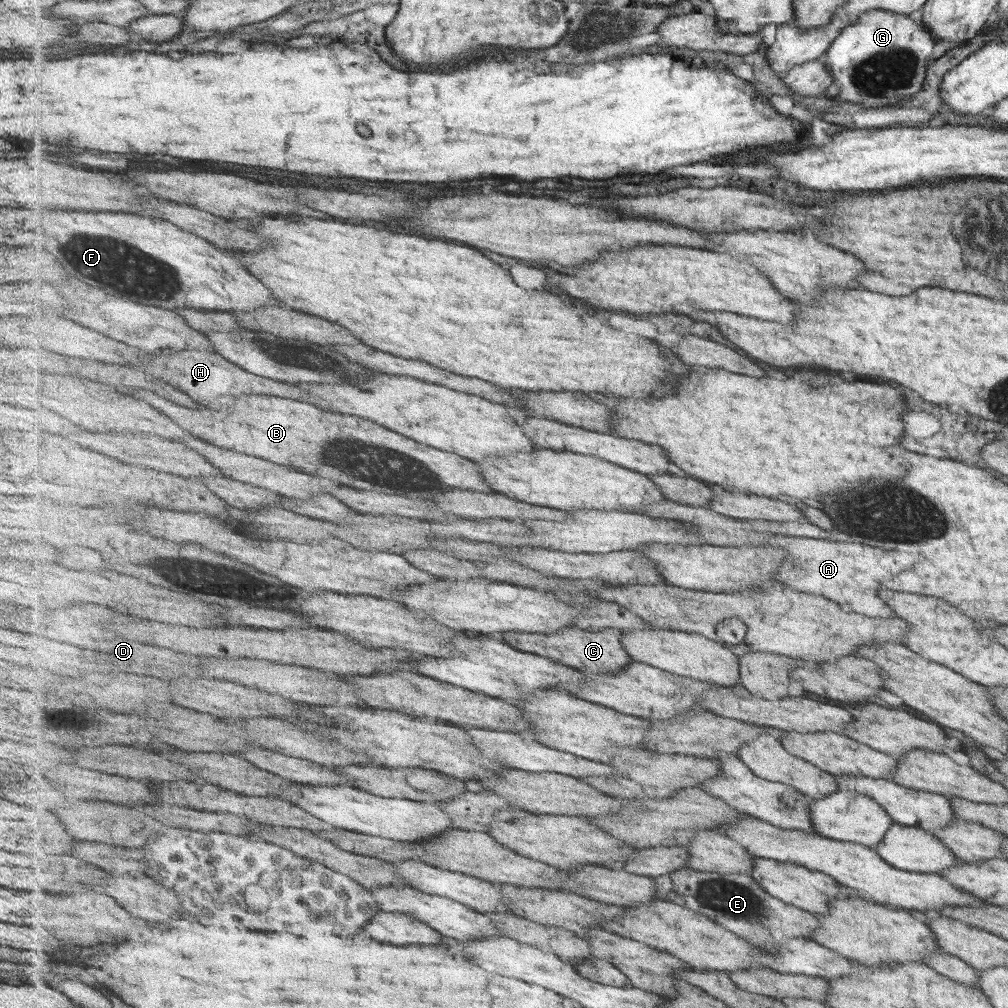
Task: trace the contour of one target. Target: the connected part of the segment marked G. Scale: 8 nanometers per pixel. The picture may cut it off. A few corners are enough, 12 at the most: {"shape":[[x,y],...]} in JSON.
{"shape":[[868,10],[825,54],[838,100],[869,109],[920,92],[936,42]]}

